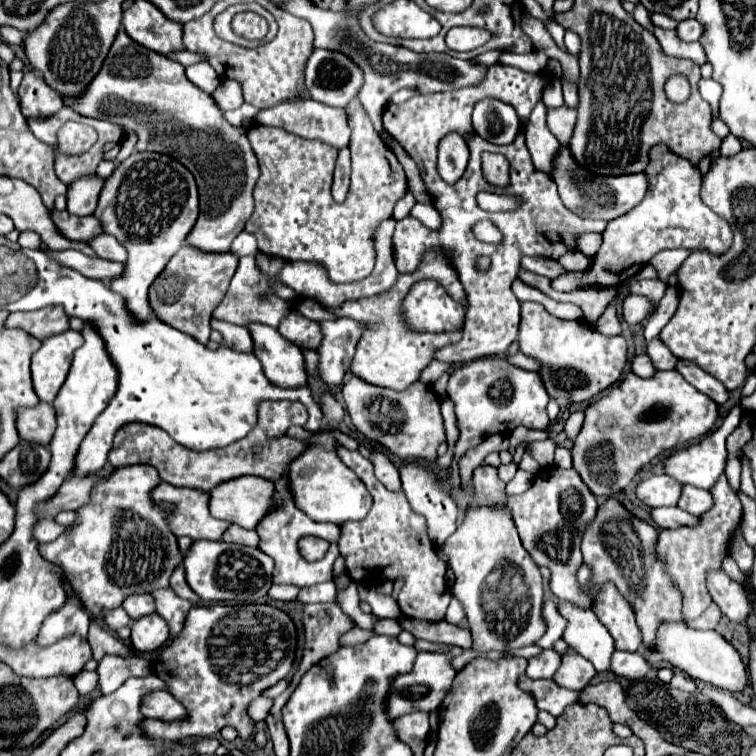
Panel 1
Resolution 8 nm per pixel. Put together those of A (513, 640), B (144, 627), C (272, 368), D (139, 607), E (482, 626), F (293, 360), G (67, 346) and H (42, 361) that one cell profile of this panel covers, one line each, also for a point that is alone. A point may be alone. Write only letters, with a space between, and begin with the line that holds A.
A E
B
C F
D
G H

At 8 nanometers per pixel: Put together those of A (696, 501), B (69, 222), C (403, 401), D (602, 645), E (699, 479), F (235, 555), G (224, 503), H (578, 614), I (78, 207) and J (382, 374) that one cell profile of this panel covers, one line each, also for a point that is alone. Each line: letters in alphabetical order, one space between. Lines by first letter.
A
B
C
D H
E
F
G
I
J

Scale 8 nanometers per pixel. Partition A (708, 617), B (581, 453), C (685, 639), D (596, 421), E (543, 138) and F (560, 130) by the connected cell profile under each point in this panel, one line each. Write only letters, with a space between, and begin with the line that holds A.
A
B D
C
E
F

